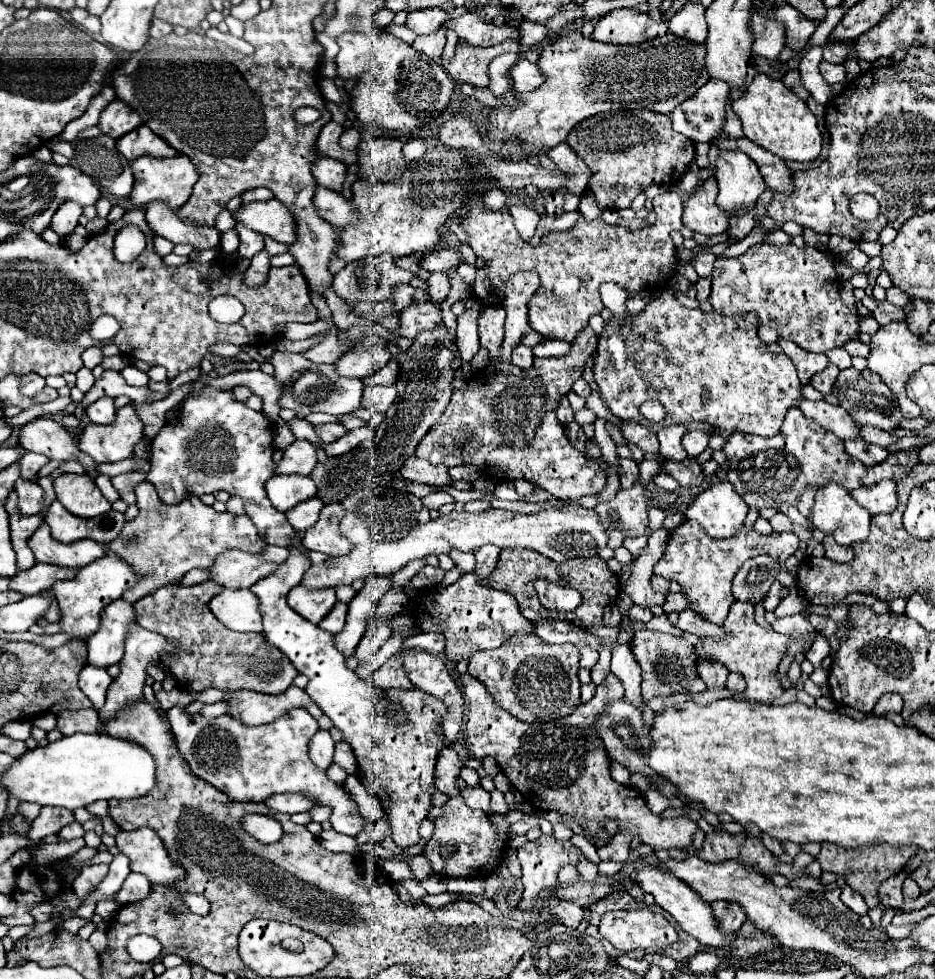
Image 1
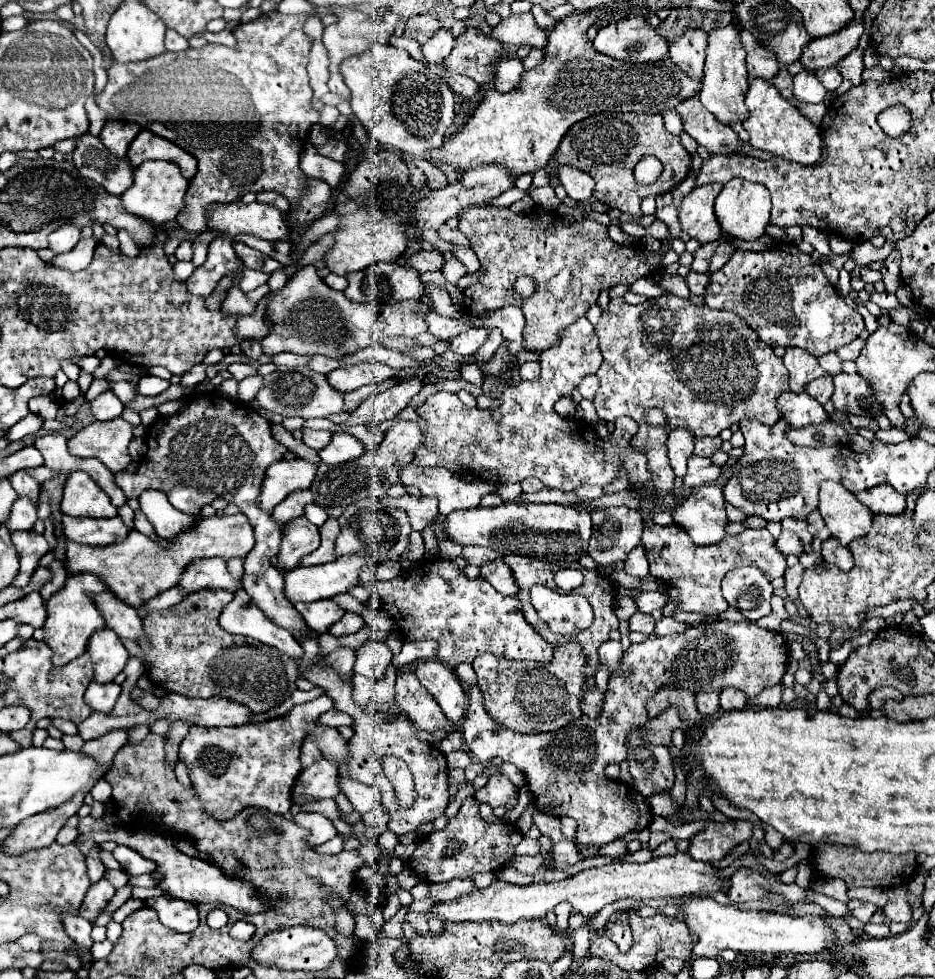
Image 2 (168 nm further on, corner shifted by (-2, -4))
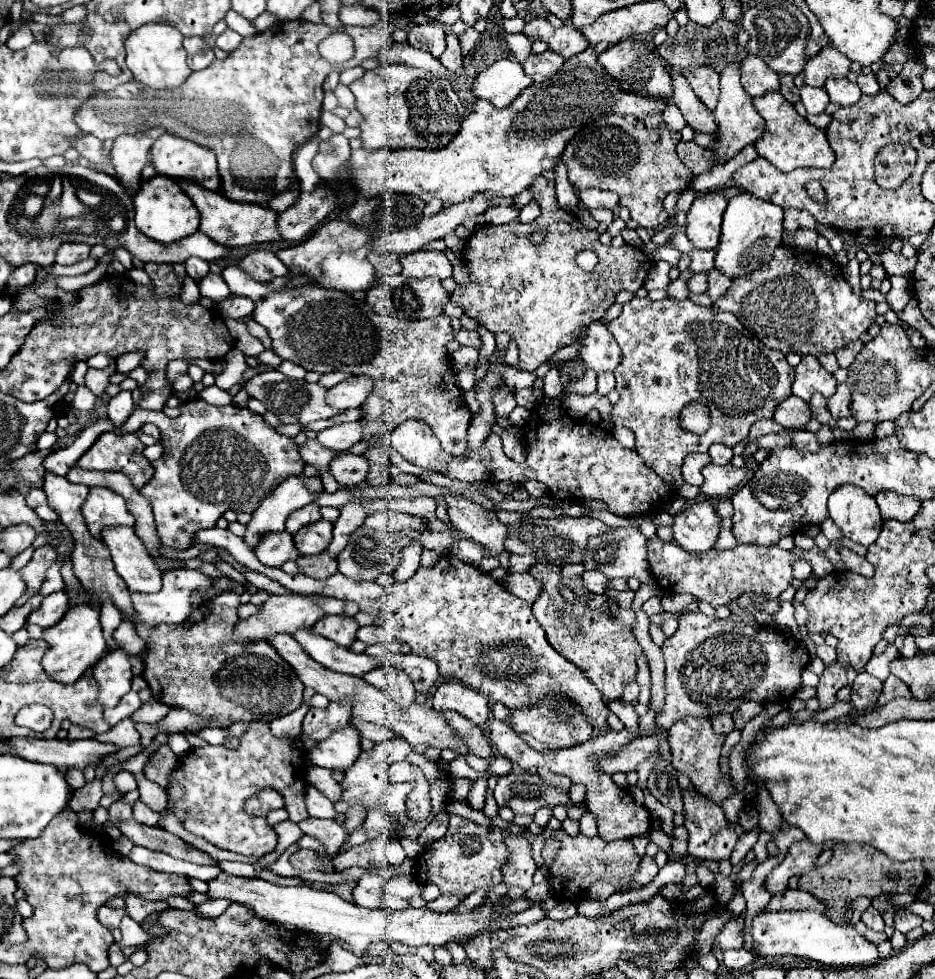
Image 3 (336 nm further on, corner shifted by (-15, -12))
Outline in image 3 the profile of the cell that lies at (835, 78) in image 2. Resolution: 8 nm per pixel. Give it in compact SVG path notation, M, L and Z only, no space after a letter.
M828 78L824 90L828 92L830 102L836 102L840 106L852 106L862 96L860 88L848 78Z

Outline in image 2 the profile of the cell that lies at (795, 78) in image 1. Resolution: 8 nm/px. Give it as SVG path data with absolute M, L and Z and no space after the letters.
M781 68L779 74L777 74L771 82L773 82L773 86L781 92L781 96L783 96L785 100L791 100L791 98L793 98L793 90L791 90L793 76L787 72L787 68Z

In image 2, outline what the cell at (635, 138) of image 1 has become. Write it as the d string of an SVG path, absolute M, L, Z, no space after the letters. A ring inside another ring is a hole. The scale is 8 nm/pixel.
M631 112L631 114L593 114L567 130L559 150L555 152L557 164L567 164L585 170L595 180L595 196L599 202L619 208L621 212L639 216L639 204L649 194L665 194L679 186L691 166L691 154L679 142L679 136L665 130L661 114ZM643 156L657 156L663 164L663 174L651 186L641 186L633 178L633 168Z

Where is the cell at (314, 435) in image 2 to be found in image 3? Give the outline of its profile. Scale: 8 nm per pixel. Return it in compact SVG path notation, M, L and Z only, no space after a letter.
M306 440L306 444L300 446L300 456L306 460L306 464L312 464L320 472L326 472L330 460L336 454L330 448L324 448L322 444L318 444L318 440Z

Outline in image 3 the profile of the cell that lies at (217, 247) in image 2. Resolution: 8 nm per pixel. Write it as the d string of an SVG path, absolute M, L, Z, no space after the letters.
M234 264L222 270L222 278L232 294L252 298L256 306L256 322L268 330L272 350L282 360L296 362L306 370L320 374L336 370L346 374L366 374L376 382L372 396L362 404L362 420L368 426L364 440L372 438L376 442L364 452L370 462L370 472L366 476L370 486L380 486L388 480L388 470L384 470L384 452L388 452L390 444L382 444L384 436L378 438L378 434L392 432L392 428L410 418L428 422L448 454L458 456L466 452L466 432L472 414L460 400L462 392L456 386L455 366L444 348L452 338L450 320L446 315L426 320L382 316L368 308L366 302L356 300L346 292L318 284L272 288L272 284L256 282L246 270Z

